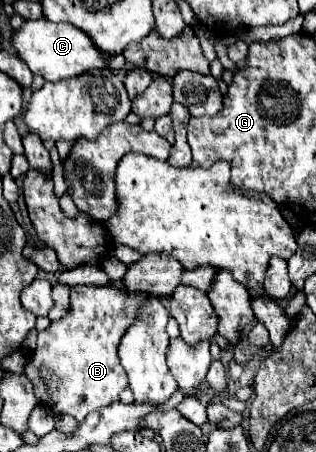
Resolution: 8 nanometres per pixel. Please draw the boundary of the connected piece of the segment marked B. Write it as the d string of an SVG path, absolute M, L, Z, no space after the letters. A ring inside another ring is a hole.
M113 286L71 288L69 312L39 332L37 348L25 366L25 374L31 378L35 394L45 408L83 422L89 412L119 400L119 392L127 388L127 374L119 364L117 348L145 298L143 292L129 294Z

